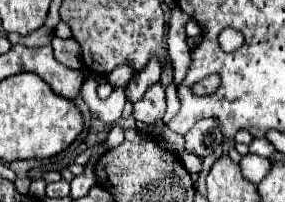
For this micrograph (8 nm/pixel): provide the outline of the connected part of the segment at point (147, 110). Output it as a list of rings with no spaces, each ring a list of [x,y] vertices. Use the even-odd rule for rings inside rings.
[[[157,82],[145,92],[143,100],[135,104],[133,116],[137,122],[155,124],[163,118],[163,114],[165,114],[165,88]]]

